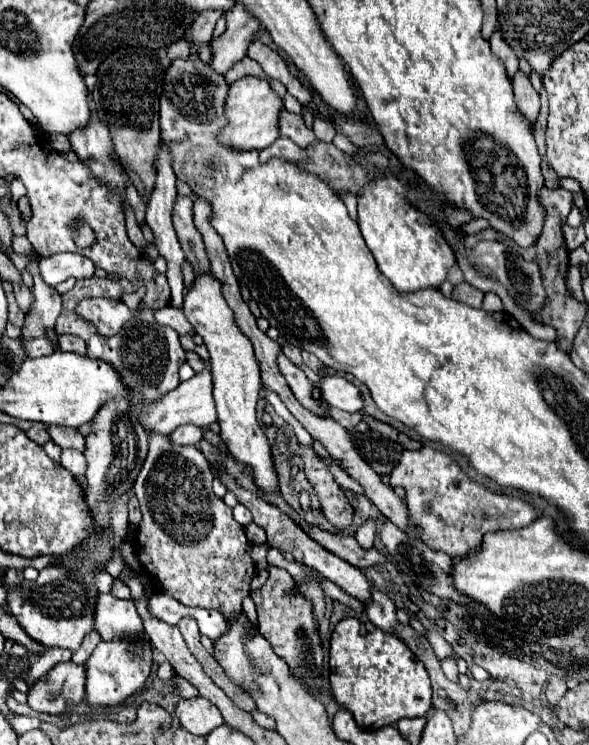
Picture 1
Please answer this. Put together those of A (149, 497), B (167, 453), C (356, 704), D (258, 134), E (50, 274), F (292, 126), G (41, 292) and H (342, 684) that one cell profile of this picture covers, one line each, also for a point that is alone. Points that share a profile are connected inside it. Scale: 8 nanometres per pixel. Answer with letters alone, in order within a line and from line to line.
A B
C H
D
E
F
G

